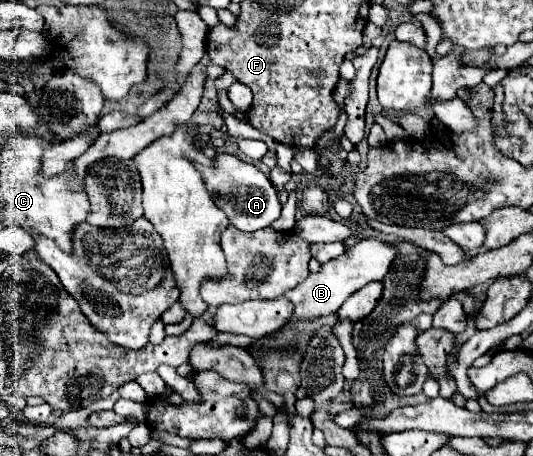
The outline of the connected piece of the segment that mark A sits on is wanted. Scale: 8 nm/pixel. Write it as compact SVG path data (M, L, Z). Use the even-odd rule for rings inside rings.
M221 154L213 158L213 164L215 164L213 168L201 168L201 174L205 174L205 184L209 192L213 192L219 208L229 216L231 224L237 230L253 232L253 230L269 226L271 222L279 218L281 214L279 196L275 188L271 186L269 178L257 166L247 164L231 154ZM231 194L235 194L235 198Z

